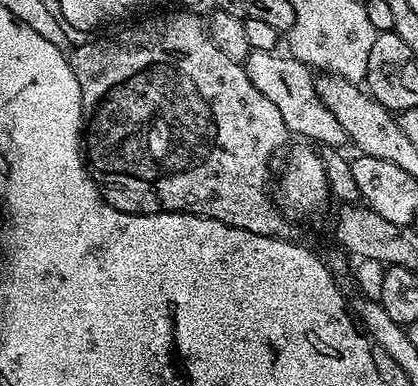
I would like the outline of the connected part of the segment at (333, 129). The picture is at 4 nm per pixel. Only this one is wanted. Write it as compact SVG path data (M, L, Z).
M253 49L248 54L247 61L243 62L244 70L248 73L250 83L282 111L282 119L286 127L293 134L302 133L314 141L321 141L324 147L340 147L345 144L344 128L334 119L334 111L322 103L322 99L316 90L317 78L313 70L303 61L296 60L291 55L279 57L279 52Z

